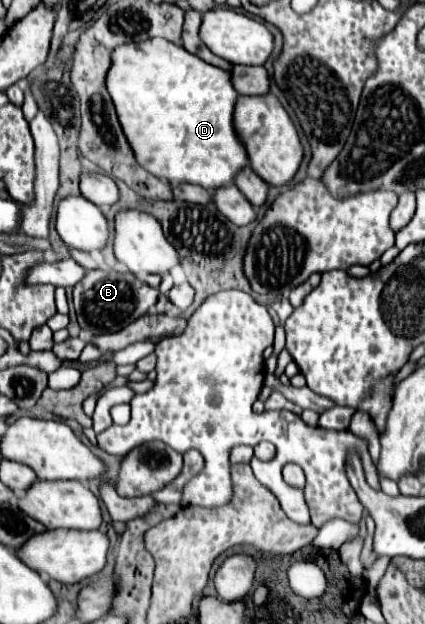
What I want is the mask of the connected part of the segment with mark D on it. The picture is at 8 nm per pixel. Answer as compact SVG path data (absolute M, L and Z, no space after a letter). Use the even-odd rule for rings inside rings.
M146 40L146 42L140 42L140 44L124 44L120 48L116 48L114 56L112 56L112 72L108 72L108 92L116 104L116 112L120 116L120 124L124 128L124 134L128 136L128 142L132 144L132 150L136 152L136 160L142 168L146 168L150 174L158 176L158 178L166 178L172 186L178 186L178 184L198 184L202 188L208 188L210 192L216 192L218 188L224 188L228 184L234 182L236 174L248 166L248 156L246 156L246 148L240 140L240 136L236 134L234 130L234 106L236 106L236 100L238 100L238 92L232 84L232 78L228 72L200 60L198 56L192 56L190 52L186 52L182 46L178 44L172 44L168 40Z

